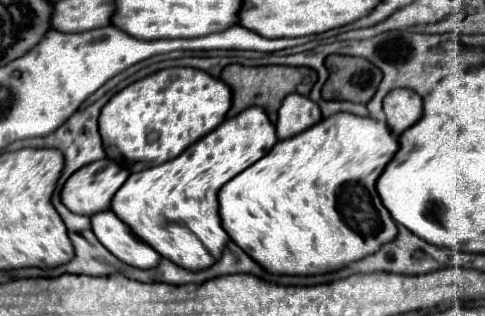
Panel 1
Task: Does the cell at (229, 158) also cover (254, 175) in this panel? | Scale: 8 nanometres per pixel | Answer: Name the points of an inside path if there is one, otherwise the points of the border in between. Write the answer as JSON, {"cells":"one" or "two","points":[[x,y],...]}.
{"cells":"two","points":[[218,199],[218,193],[229,180],[232,180],[237,174],[240,174],[249,166],[261,160],[277,143]]}

